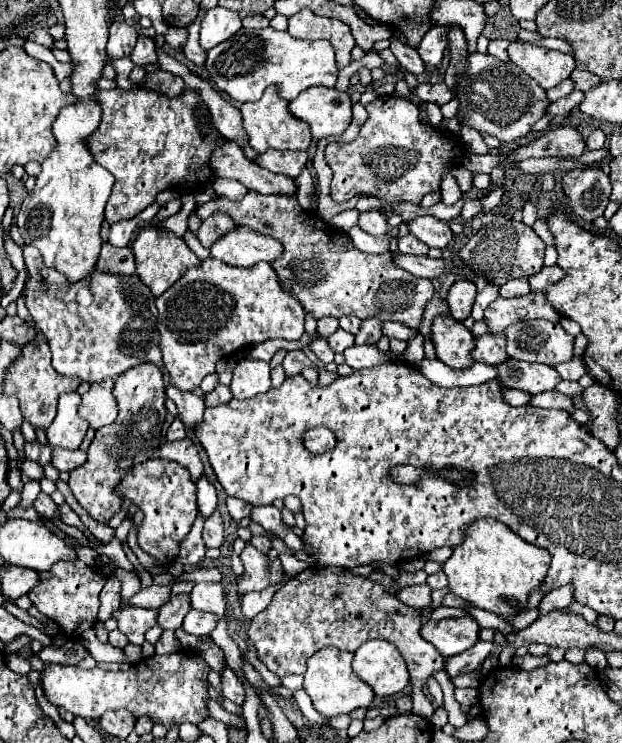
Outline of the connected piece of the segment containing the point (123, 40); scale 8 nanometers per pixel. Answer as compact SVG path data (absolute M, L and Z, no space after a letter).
M113 21L109 27L109 41L107 41L107 53L111 59L129 57L139 33L135 27L127 25L125 21Z

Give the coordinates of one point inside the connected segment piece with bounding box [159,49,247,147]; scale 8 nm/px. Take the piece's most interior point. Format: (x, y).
(226, 118)

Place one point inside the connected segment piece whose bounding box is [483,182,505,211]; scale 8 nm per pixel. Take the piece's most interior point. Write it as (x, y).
(494, 197)

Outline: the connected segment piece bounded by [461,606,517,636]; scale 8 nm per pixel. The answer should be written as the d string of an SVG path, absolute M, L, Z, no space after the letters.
M463 606L461 608L465 610L468 614L470 614L478 622L480 628L482 629L484 628L497 629L504 636L507 636L517 631L502 617L494 613L473 606L471 607Z

